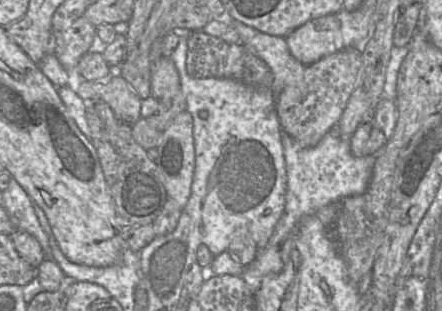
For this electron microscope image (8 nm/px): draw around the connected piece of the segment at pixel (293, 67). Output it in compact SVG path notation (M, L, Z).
M232 20L231 25L241 39L240 44L247 47L269 66L273 75L271 90L276 104L276 97L282 89L301 78L305 65L292 56L286 37L263 33L238 20Z

